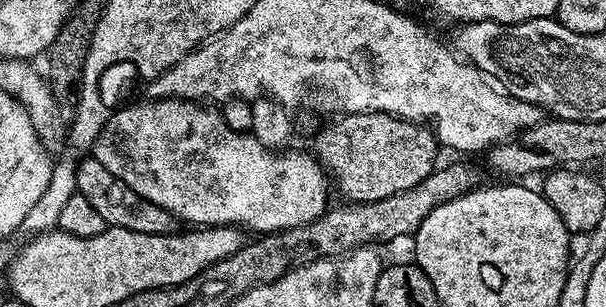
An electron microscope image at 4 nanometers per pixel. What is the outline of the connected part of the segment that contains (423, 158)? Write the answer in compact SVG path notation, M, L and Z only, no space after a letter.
M362 112L361 114L344 114L333 126L324 126L316 134L314 157L330 175L331 181L340 189L341 199L353 202L373 202L386 200L406 188L414 188L432 171L437 169L436 150L438 143L435 134L427 125L407 122L382 112Z

